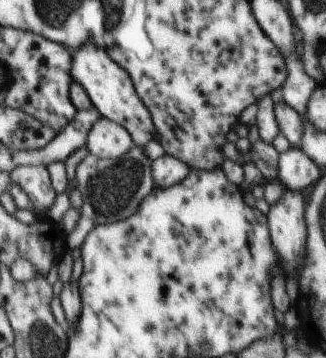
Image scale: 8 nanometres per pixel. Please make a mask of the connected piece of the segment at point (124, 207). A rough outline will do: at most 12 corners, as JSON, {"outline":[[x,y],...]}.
{"outline":[[136,145],[76,167],[84,203],[64,236],[80,247],[96,226],[128,219],[156,187]]}

